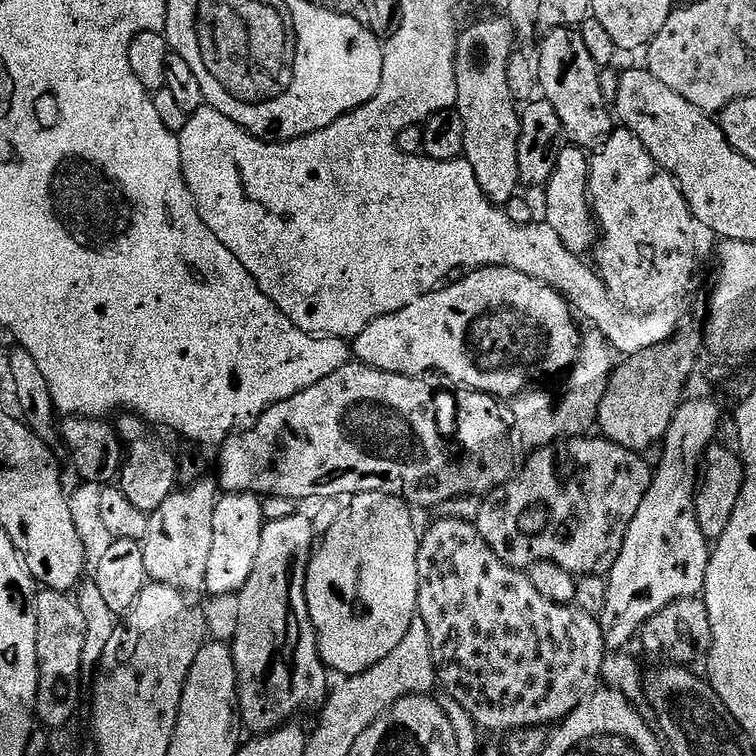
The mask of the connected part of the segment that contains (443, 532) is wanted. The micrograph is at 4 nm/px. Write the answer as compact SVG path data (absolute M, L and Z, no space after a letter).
M441 518L434 520L425 532L423 529L420 536L420 545L418 546L418 602L416 606L418 619L426 622L432 661L436 667L436 679L439 687L441 689L444 687L443 691L452 696L453 700L458 702L464 710L468 711L473 722L481 729L489 728L492 732L509 734L518 728L538 727L540 725L552 726L557 722L563 722L601 683L600 671L606 649L599 619L593 613L584 612L578 607L555 604L542 598L542 594L538 594L538 590L534 590L527 574L519 568L512 568L508 564L503 564L492 553L490 546L482 538L475 523Z

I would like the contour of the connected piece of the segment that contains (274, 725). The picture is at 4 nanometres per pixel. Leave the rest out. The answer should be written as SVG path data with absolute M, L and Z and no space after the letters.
M306 515L265 523L254 570L234 600L236 633L230 647L236 667L238 716L260 734L275 732L307 704L319 705L330 691L330 672L320 659L306 602L308 561L313 555L314 533Z

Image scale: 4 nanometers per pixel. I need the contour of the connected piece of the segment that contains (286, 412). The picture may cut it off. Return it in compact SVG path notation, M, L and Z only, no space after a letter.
M349 362L343 364L334 374L326 374L322 382L314 382L312 386L301 392L296 392L290 398L270 406L257 418L255 424L246 432L237 432L228 437L219 445L220 452L220 476L218 484L225 493L250 492L261 498L268 496L281 496L294 499L297 502L305 502L312 498L351 498L360 496L363 492L389 492L392 496L399 496L408 501L409 505L421 504L424 508L435 509L438 504L448 499L465 496L483 497L493 488L502 486L508 479L515 476L518 471L518 460L514 451L513 437L510 435L509 425L500 413L497 397L487 396L485 392L475 392L472 388L461 387L453 390L443 383L431 384L431 379L419 376L403 376L393 372L383 372L377 368L371 368L368 364Z

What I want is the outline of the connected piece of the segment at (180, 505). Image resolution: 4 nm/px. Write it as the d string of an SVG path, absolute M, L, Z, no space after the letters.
M203 478L196 484L171 492L148 517L146 538L142 541L149 581L169 584L180 592L204 592L210 545L214 542L214 506L218 499L215 479Z

